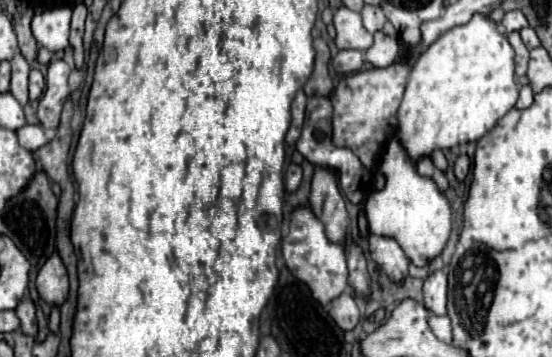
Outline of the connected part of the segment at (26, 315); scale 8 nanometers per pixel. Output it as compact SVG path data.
M24 296L22 302L16 306L16 316L20 318L20 328L24 334L30 334L30 336L36 336L38 332L38 326L36 326L36 306L32 302L30 296Z

